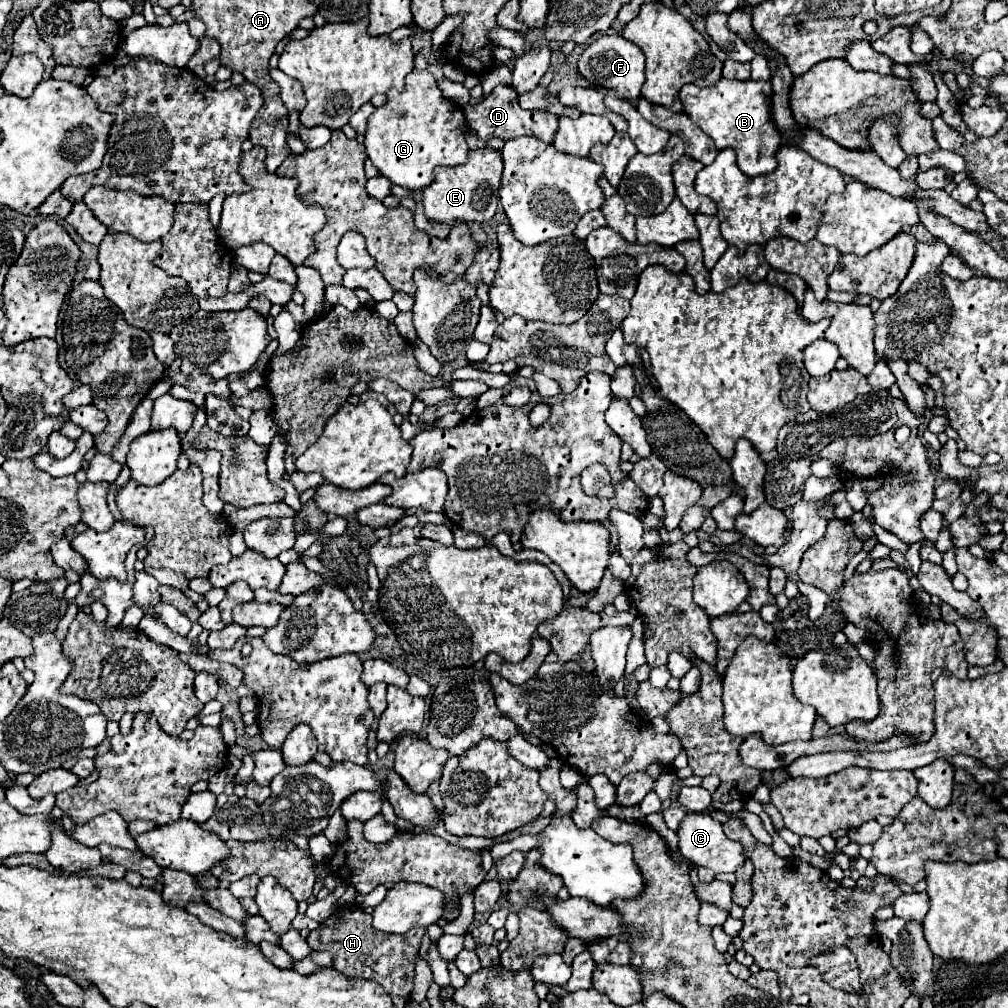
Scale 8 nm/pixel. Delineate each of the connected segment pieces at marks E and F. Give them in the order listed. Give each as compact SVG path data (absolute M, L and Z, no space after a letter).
M471 150L463 166L435 170L435 182L423 190L425 216L433 222L443 222L453 228L457 222L487 222L497 212L497 190L501 184L501 154L497 150Z
M599 36L593 44L585 48L585 52L579 56L579 72L585 80L589 80L597 88L609 88L615 90L625 100L637 100L639 90L643 86L645 78L645 56L633 42L625 40L623 36Z

